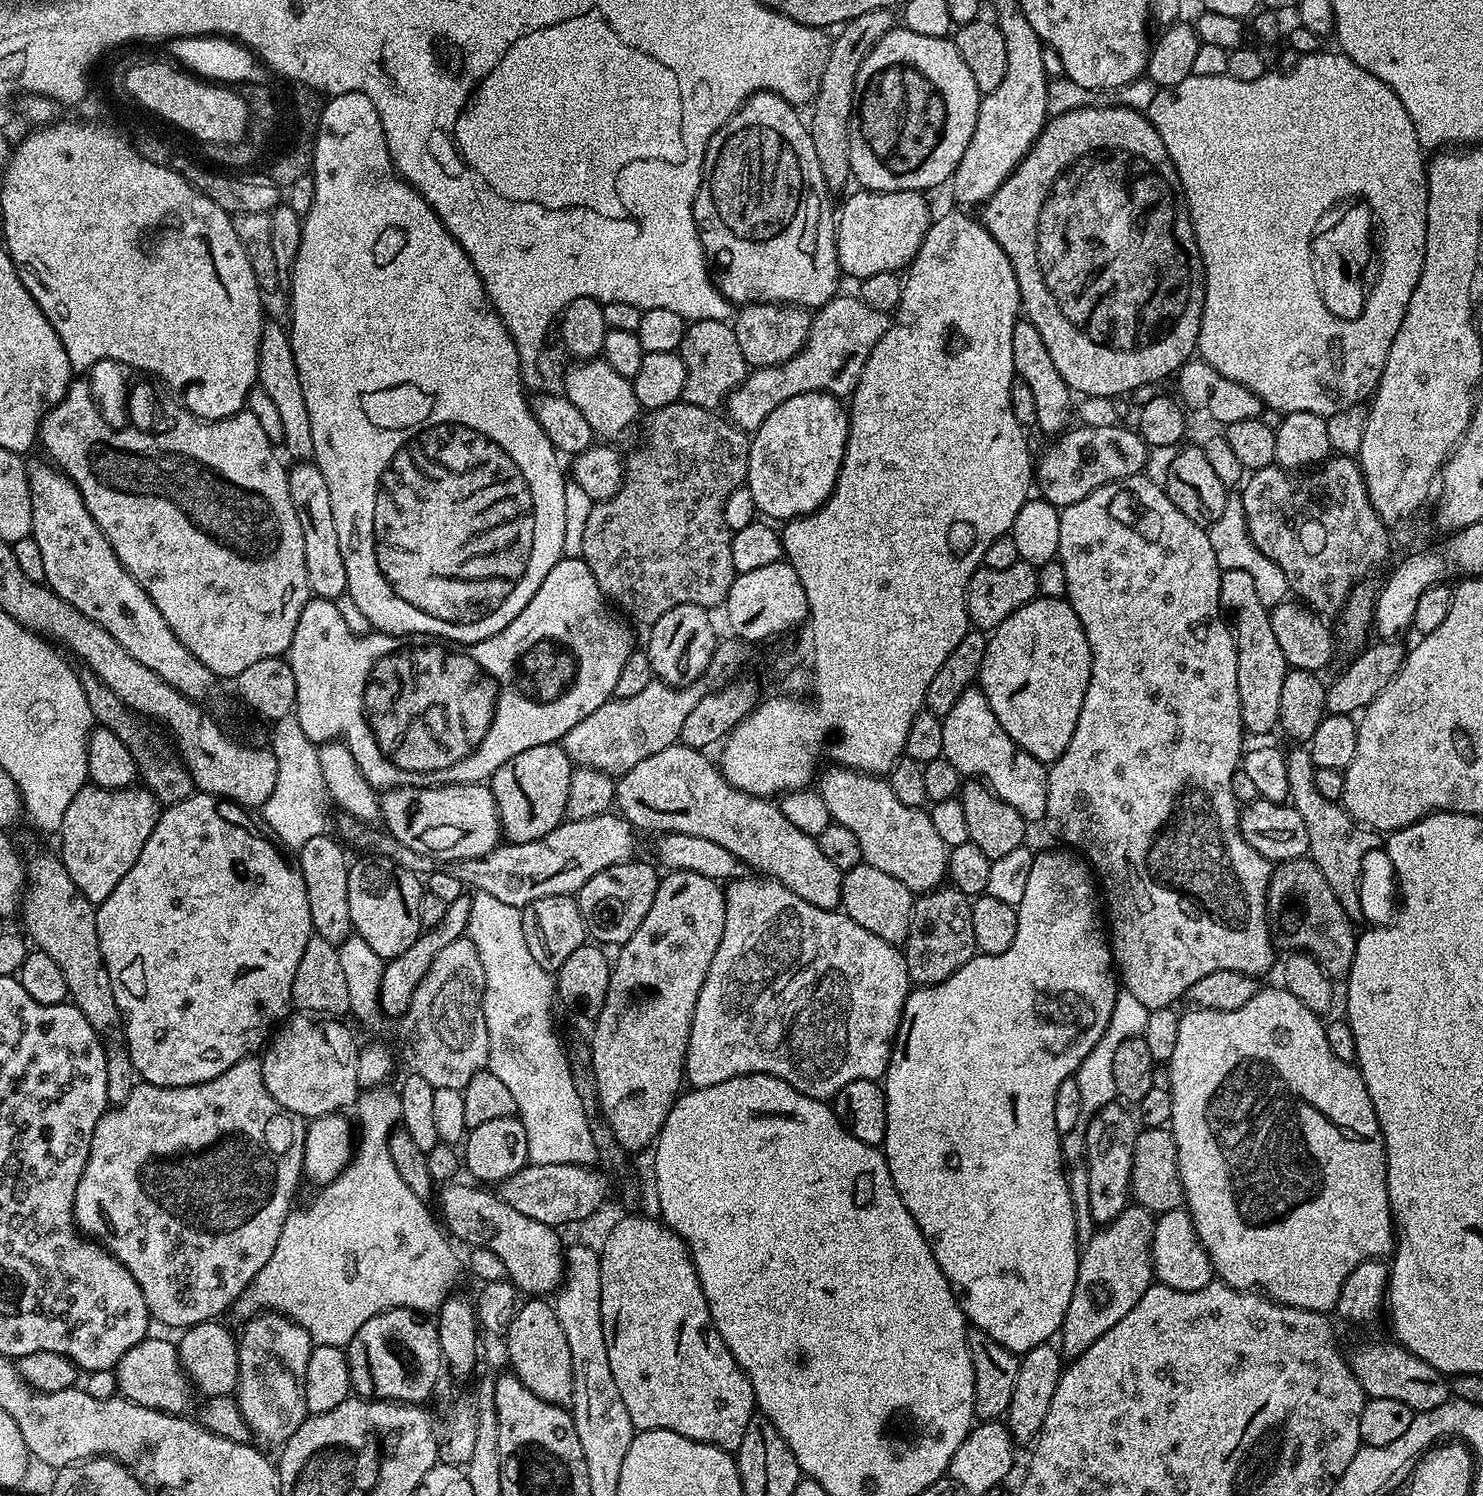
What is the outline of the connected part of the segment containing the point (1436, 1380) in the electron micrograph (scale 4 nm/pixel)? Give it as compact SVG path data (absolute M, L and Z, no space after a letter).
M1399 1343L1368 1344L1365 1348L1356 1348L1350 1354L1350 1365L1358 1386L1362 1386L1365 1397L1395 1398L1406 1402L1413 1413L1429 1412L1448 1403L1450 1399L1450 1380L1445 1373L1439 1372L1430 1362L1418 1358Z

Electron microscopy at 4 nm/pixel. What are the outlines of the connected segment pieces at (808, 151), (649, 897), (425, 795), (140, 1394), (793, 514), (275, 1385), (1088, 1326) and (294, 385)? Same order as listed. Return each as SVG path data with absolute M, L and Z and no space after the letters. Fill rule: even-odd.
M767 90L756 92L708 140L704 155L703 184L692 209L696 229L705 253L724 267L728 277L722 291L729 301L743 306L749 302L795 304L818 310L837 295L842 281L836 257L836 241L820 240L820 215L830 190L814 154L809 125L800 121L795 107Z
M633 858L610 866L594 874L594 878L590 878L580 887L578 899L584 925L588 927L589 937L597 945L623 946L634 934L634 930L642 926L642 918L650 914L650 902L654 902L654 894L658 890L662 876L661 873L656 873L655 863L647 864L640 859Z
M487 783L408 787L393 786L379 797L387 835L402 846L423 856L433 856L438 862L451 862L485 856L501 843L500 815Z
M145 1338L142 1342L138 1342L138 1346L130 1346L130 1350L126 1350L126 1354L122 1354L122 1358L116 1363L114 1375L116 1375L116 1384L120 1387L119 1395L125 1400L131 1400L138 1406L150 1407L156 1411L166 1413L180 1414L185 1410L188 1404L188 1388L190 1392L190 1381L184 1374L184 1367L180 1365L180 1354L175 1343L172 1344L168 1340L152 1340L153 1338Z
M829 392L794 394L794 398L786 398L778 410L770 410L770 418L766 418L766 422L756 428L750 440L746 486L753 495L757 513L765 512L769 516L765 517L772 522L787 522L817 512L828 501L848 445L849 413L845 405L843 408L840 404L843 403Z
M265 1311L263 1314L253 1315L245 1324L248 1325L245 1326L244 1333L239 1333L238 1336L240 1377L236 1383L234 1397L252 1436L256 1440L260 1439L264 1444L283 1446L309 1415L304 1401L303 1382L306 1378L306 1362L310 1362L314 1345L305 1328L298 1326L288 1317L281 1316L278 1312Z
M1129 1206L1118 1218L1093 1232L1083 1245L1074 1294L1058 1333L1058 1348L1065 1357L1075 1358L1094 1346L1114 1322L1122 1322L1122 1318L1134 1310L1138 1298L1152 1287L1152 1231L1155 1225L1153 1213L1139 1206Z
M265 323L258 346L259 391L268 395L276 416L280 419L280 432L284 435L284 448L296 462L304 462L312 456L314 434L310 430L310 410L306 410L306 394L302 394L302 378L298 378L298 366L294 362L292 338L287 327L280 324Z

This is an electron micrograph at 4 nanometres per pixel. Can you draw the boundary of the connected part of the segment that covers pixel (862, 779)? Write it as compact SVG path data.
M832 766L822 776L818 787L822 806L835 823L848 827L858 837L865 864L883 870L890 878L898 878L914 894L930 892L945 883L950 849L938 838L934 822L930 822L924 808L898 802L891 783L876 774Z

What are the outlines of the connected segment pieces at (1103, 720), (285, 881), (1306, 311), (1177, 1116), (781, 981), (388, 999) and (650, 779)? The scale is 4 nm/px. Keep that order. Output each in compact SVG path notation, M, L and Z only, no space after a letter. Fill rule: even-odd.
M1147 475L1131 476L1113 484L1103 484L1082 498L1082 502L1062 509L1058 559L1066 570L1066 599L1074 614L1078 614L1090 642L1092 673L1082 702L1082 714L1078 714L1078 726L1074 726L1074 738L1070 738L1070 746L1066 746L1064 753L1048 768L1043 823L1048 824L1058 839L1065 840L1069 849L1079 853L1098 877L1119 983L1123 991L1134 994L1142 1006L1151 1010L1173 1007L1177 1003L1175 1000L1187 994L1198 978L1206 978L1206 974L1214 974L1214 970L1238 970L1247 976L1263 977L1263 972L1272 964L1274 953L1274 941L1268 927L1268 888L1272 884L1273 865L1262 858L1254 846L1247 844L1238 830L1240 808L1232 793L1232 775L1241 767L1246 739L1238 702L1238 654L1232 629L1220 610L1222 569L1218 567L1218 558L1214 558L1214 546L1210 546L1205 525L1190 522L1190 518L1170 502L1163 487Z
M201 791L182 802L167 805L161 811L154 830L150 830L150 838L146 838L146 846L142 846L138 862L134 862L134 866L126 870L126 878L122 878L118 886L114 886L110 898L103 900L96 908L98 942L101 944L105 968L109 972L114 1001L122 1013L123 1039L126 1041L135 1075L145 1084L177 1088L218 1078L218 1074L230 1070L230 1066L251 1057L256 1051L259 1053L273 1035L278 1022L289 1015L294 974L298 974L302 950L306 950L306 942L314 934L310 918L310 898L306 894L306 882L304 875L300 873L299 863L295 859L292 861L284 845L269 833L257 817L256 821L252 816L255 815L249 814L241 805L233 804L231 800L221 800L219 796Z
M1336 50L1313 52L1311 56L1300 56L1297 61L1296 72L1269 71L1254 82L1238 82L1229 75L1218 78L1188 76L1178 82L1178 86L1159 89L1152 105L1146 108L1146 115L1158 130L1168 156L1174 162L1196 235L1198 264L1204 275L1204 313L1200 319L1200 333L1196 343L1199 359L1214 366L1218 374L1246 386L1254 395L1259 396L1260 401L1269 409L1277 408L1280 414L1312 411L1327 418L1348 408L1357 407L1362 402L1359 400L1367 401L1375 393L1382 378L1390 346L1408 309L1410 294L1414 294L1414 286L1418 286L1418 278L1424 269L1428 170L1425 149L1421 148L1418 142L1418 134L1402 102L1398 102L1396 95L1381 80L1374 78L1374 74L1362 70L1362 66ZM1284 196L1290 196L1292 204L1300 204L1300 208L1320 208L1320 216L1316 216L1316 224L1312 224L1312 232L1308 232L1308 260L1300 256L1298 262L1280 262L1278 258L1272 264L1276 266L1272 268L1272 276L1268 276L1268 220L1274 216L1274 212L1270 210L1284 208ZM1310 252L1338 252L1338 258L1332 260L1334 264L1326 266L1326 262L1322 262L1322 254L1312 258ZM1340 252L1348 252L1348 258L1340 258ZM1362 252L1384 252L1386 262L1382 282L1380 268L1368 268L1368 258L1362 256Z
M1277 986L1277 988L1265 987L1254 998L1250 998L1250 1002L1246 1002L1246 1006L1238 1006L1238 1010L1226 1010L1223 1012L1222 1010L1210 1010L1209 1008L1192 1008L1188 1010L1188 1013L1185 1011L1180 1017L1178 1042L1174 1046L1170 1067L1172 1067L1172 1084L1170 1083L1172 1118L1170 1131L1178 1150L1178 1170L1180 1171L1180 1181L1184 1187L1184 1204L1189 1215L1192 1216L1193 1230L1196 1232L1201 1246L1208 1252L1213 1273L1223 1283L1229 1284L1231 1288L1259 1290L1263 1295L1269 1296L1269 1298L1276 1300L1279 1304L1289 1304L1295 1308L1305 1308L1311 1312L1331 1313L1338 1302L1338 1294L1342 1290L1342 1282L1346 1282L1346 1278L1350 1278L1350 1270L1354 1270L1354 1266L1358 1266L1367 1260L1391 1257L1396 1243L1392 1207L1388 1204L1388 1163L1386 1162L1386 1150L1384 1149L1384 1135L1376 1117L1374 1102L1366 1090L1366 1082L1362 1078L1359 1067L1355 1063L1347 1064L1342 1062L1342 1058L1338 1058L1334 1054L1334 1050L1330 1050L1330 1042L1326 1042L1326 1034L1324 1033L1324 1024L1321 1017L1317 1013L1310 1011L1302 1002L1298 1002L1298 998L1294 998L1294 994L1290 994L1287 988L1283 986Z
M748 879L727 881L724 888L726 926L722 930L722 942L718 942L714 962L710 962L706 982L698 994L698 1002L692 1015L688 1054L684 1058L687 1083L690 1082L692 1088L705 1088L718 1086L718 1082L726 1082L730 1078L749 1076L755 1072L768 1072L772 1076L782 1078L802 1094L817 1098L832 1098L855 1080L879 1081L887 1072L888 1065L892 1063L892 1049L896 1043L896 1033L900 1031L900 1021L904 1019L904 1003L910 991L908 967L901 949L887 944L882 938L863 929L843 911L822 910L818 906L810 906L810 902L798 898L798 894L794 894L774 879Z
M468 894L454 898L454 902L448 905L440 924L436 924L432 928L424 928L414 942L414 946L410 946L410 950L406 950L406 954L398 954L398 958L385 963L380 987L380 1010L385 1017L399 1018L404 1015L404 1011L408 1009L410 998L414 998L414 990L418 986L418 982L422 982L426 970L430 970L430 962L434 962L438 950L446 950L446 946L450 946L450 942L454 942L459 936L467 933L471 902L472 896Z
M677 742L638 762L638 766L616 780L614 804L619 815L628 820L636 830L645 828L646 831L657 834L704 834L704 838L714 838L714 832L708 832L708 812L714 814L716 810L720 810L716 804L724 804L724 800L724 806L728 810L730 802L746 802L746 798L752 796L728 783L719 767L713 761L711 764L704 756L707 755L701 749L687 748Z

